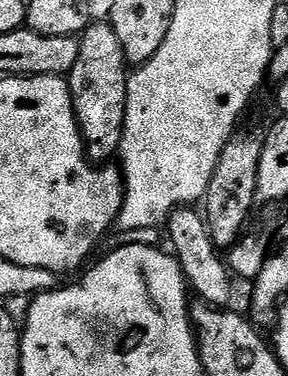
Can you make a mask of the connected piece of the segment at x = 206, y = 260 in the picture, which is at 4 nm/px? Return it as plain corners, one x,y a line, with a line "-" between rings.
195,207
175,210
166,223
165,232
167,232
168,239
171,240
170,252
181,267
183,280
187,282
190,292
207,305
230,306
232,304
230,301
233,277
220,250
215,248
213,239
207,230
207,222
203,220
202,212

